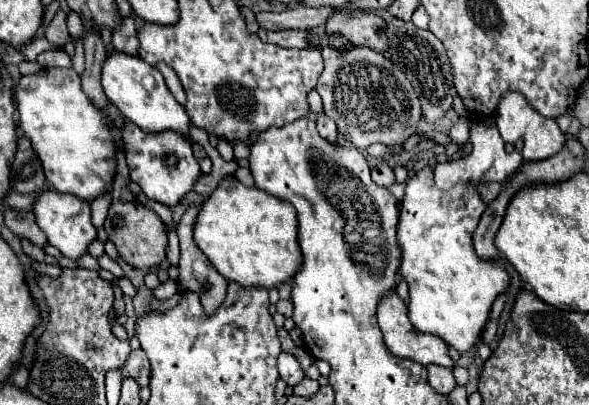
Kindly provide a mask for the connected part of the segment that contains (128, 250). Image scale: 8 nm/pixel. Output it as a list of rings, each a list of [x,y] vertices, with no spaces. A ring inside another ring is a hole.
[[[119,152],[117,156],[117,176],[115,176],[115,184],[111,190],[113,202],[109,208],[109,216],[105,220],[105,230],[109,234],[109,240],[115,244],[119,256],[141,270],[149,270],[153,266],[159,266],[167,254],[167,230],[161,222],[161,218],[153,212],[153,210],[139,210],[137,208],[137,200],[133,198],[133,194],[129,192],[129,170],[127,170],[127,162],[123,152]]]

